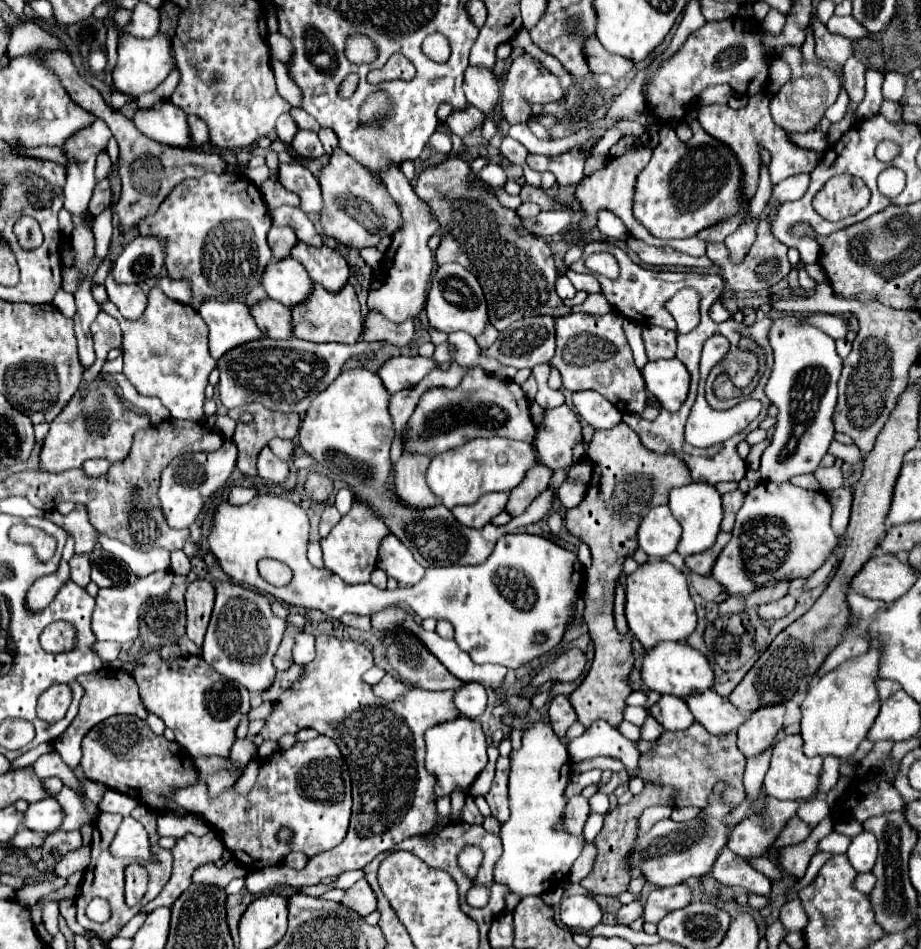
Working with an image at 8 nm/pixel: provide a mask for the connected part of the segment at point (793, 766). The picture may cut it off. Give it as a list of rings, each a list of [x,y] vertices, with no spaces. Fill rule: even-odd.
[[[784,735],[772,749],[770,769],[764,777],[764,791],[780,801],[804,801],[816,795],[822,773],[822,757],[806,757],[800,735]]]

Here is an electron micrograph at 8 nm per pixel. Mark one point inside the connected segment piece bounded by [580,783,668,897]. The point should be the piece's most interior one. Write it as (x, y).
(610, 876)

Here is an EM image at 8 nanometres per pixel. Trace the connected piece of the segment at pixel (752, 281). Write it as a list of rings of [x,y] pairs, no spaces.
[[[772,207],[770,215],[768,215],[764,221],[760,221],[760,225],[758,225],[758,237],[756,237],[752,249],[748,251],[748,257],[746,257],[740,265],[732,265],[732,263],[728,261],[728,251],[726,251],[726,245],[724,245],[724,243],[712,243],[712,241],[708,243],[706,255],[708,255],[718,267],[722,267],[722,271],[724,271],[726,291],[722,293],[722,297],[732,297],[730,291],[764,291],[764,289],[770,289],[772,285],[776,285],[780,279],[784,279],[784,277],[790,273],[792,265],[790,265],[790,261],[788,261],[788,257],[786,257],[788,247],[786,247],[784,243],[780,243],[780,241],[774,237],[774,233],[772,233],[772,217],[776,215],[776,209],[778,209],[778,207]]]

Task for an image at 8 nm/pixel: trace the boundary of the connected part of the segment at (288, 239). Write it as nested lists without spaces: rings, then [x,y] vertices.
[[[274,225],[268,231],[268,245],[270,245],[272,253],[274,253],[274,259],[278,259],[278,261],[286,259],[296,243],[298,243],[296,233],[292,229],[288,229],[288,227],[276,227]]]

